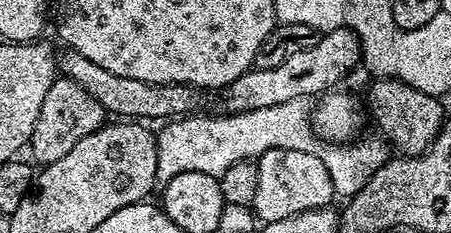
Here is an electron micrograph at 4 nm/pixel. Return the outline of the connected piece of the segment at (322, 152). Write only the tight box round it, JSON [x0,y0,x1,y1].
[157,99,392,198]

